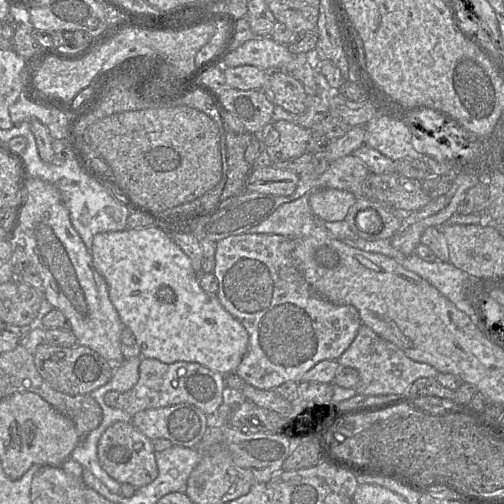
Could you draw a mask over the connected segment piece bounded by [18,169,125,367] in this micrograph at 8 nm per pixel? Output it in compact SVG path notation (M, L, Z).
M28 169L24 188L27 198L19 216L18 240L43 281L44 297L65 315L78 345L92 349L113 367L121 365L125 359L120 337L125 326L109 299L105 279L95 269L91 254L71 224L59 190L49 182L30 177Z

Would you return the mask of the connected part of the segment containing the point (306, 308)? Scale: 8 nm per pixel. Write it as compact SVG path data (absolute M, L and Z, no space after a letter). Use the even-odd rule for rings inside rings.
M246 233L217 242L215 269L217 298L221 305L246 329L248 348L236 374L261 390L274 390L285 382L302 381L304 374L323 360L338 360L355 339L362 322L357 309L337 305L317 294L295 266L293 252L298 239L274 234Z

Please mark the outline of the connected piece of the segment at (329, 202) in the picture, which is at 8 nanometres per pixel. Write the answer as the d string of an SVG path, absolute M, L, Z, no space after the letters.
M332 188L316 189L310 196L313 213L327 222L343 221L356 202L352 193Z

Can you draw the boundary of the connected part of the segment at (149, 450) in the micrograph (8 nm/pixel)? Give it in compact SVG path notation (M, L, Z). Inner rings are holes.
M116 422L101 435L97 446L97 457L101 467L120 484L130 484L135 488L145 486L158 476L151 439L138 431L132 422Z

